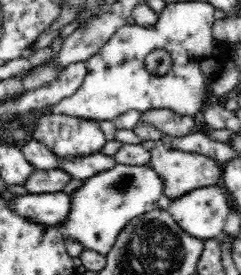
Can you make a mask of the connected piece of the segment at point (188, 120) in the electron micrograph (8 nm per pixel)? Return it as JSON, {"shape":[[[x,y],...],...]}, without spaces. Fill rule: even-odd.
{"shape":[[[167,108],[149,109],[149,111],[141,112],[141,120],[159,129],[163,134],[174,137],[190,135],[195,129],[193,116],[181,116]]]}

